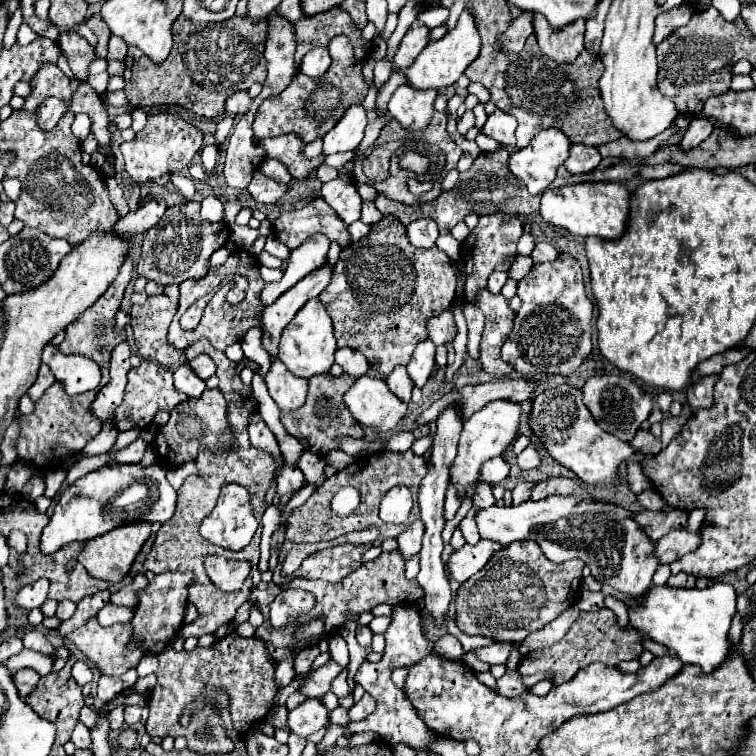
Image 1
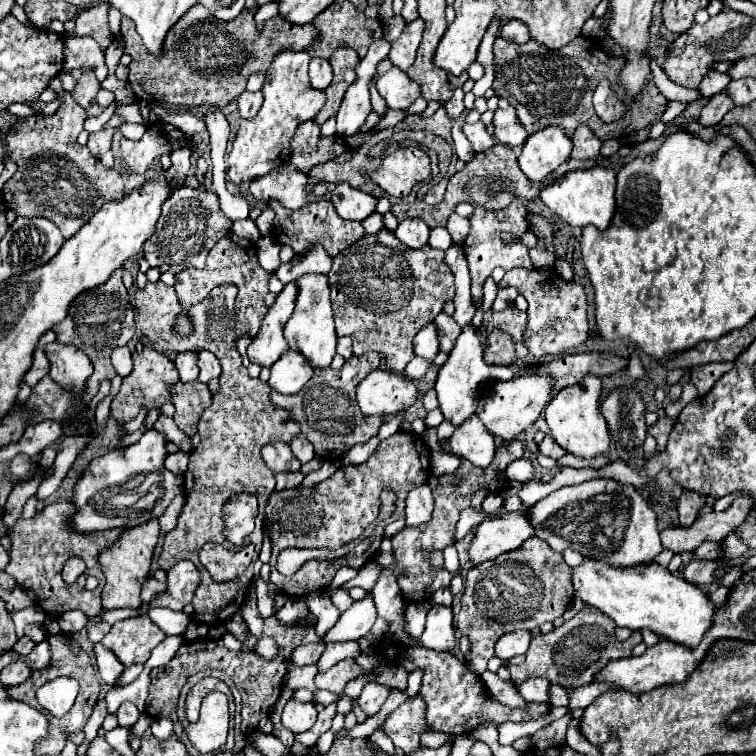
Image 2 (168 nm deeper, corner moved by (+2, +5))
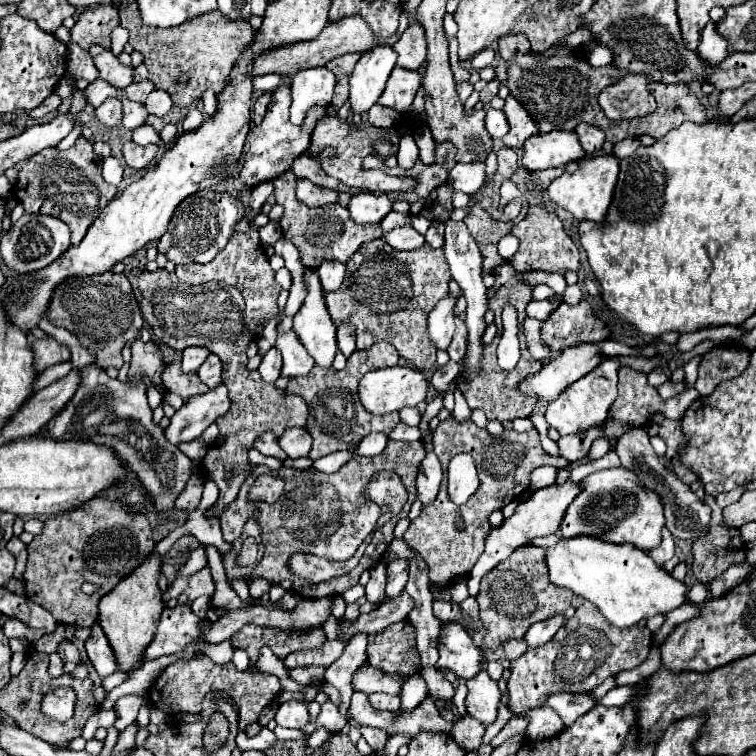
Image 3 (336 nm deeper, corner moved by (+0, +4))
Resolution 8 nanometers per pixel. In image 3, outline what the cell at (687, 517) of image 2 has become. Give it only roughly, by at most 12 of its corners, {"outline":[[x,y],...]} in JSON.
{"outline":[[713,496],[707,540],[693,542],[693,574],[709,586],[745,560],[739,530],[723,522]]}

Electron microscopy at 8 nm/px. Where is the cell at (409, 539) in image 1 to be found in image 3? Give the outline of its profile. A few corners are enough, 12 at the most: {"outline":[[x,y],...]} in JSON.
{"outline":[[433,452],[423,458],[417,474],[417,496],[425,506],[437,496],[443,480]]}

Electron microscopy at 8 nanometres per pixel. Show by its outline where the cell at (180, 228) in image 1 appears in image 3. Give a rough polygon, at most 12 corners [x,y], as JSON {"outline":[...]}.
{"outline":[[215,190],[177,206],[157,250],[207,264],[243,210]]}

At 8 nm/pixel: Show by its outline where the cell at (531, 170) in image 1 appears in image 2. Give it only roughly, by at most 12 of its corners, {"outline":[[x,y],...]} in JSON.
{"outline":[[561,127],[527,137],[517,159],[531,183],[541,183],[569,159]]}

